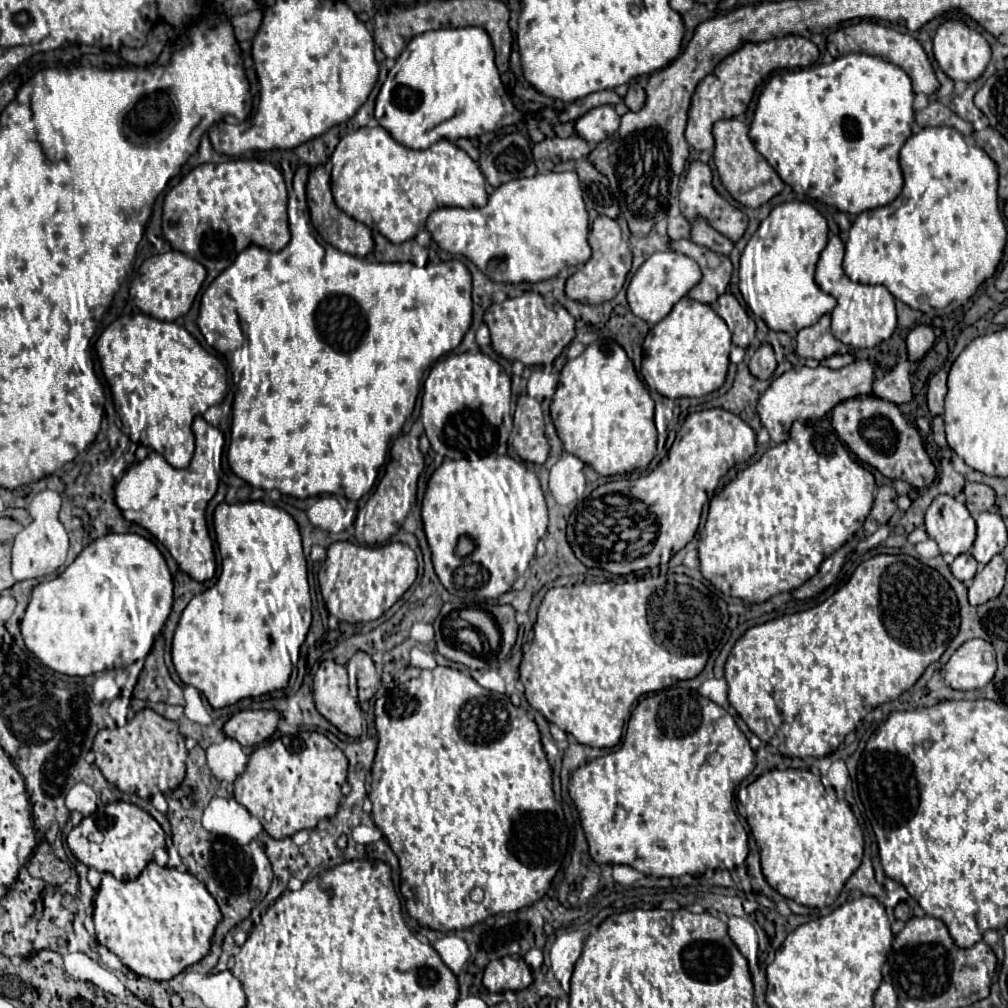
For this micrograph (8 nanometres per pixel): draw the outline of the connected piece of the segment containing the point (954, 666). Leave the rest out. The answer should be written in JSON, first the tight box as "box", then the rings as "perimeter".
{"box":[945,640,995,690],"perimeter":[[[967,640],[945,664],[945,682],[953,690],[977,690],[995,676],[995,652],[985,640]]]}

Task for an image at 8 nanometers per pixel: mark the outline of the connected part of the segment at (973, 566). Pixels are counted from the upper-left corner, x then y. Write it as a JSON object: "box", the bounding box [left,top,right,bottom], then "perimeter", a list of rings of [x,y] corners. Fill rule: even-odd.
{"box":[951,554,977,582],"perimeter":[[[959,554],[953,564],[951,564],[951,574],[961,580],[961,582],[969,582],[977,572],[977,560],[971,554]]]}

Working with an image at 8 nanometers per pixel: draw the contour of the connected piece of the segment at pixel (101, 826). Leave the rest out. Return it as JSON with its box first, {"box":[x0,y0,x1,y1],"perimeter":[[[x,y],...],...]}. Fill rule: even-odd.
{"box":[67,802,165,880],"perimeter":[[[111,802],[95,814],[83,818],[81,824],[69,832],[67,844],[73,856],[87,868],[111,872],[117,880],[135,880],[153,860],[155,848],[165,846],[165,832],[157,820],[139,806],[127,802]]]}

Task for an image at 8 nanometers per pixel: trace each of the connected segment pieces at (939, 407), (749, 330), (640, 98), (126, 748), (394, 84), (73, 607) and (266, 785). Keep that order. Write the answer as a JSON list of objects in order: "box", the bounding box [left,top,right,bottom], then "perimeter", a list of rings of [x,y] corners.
[{"box":[927,370,947,416],"perimeter":[[[939,370],[931,380],[927,388],[927,406],[933,416],[943,414],[943,400],[947,394],[947,372]]]},{"box":[717,293,755,348],"perimeter":[[[731,293],[721,295],[717,300],[717,314],[729,324],[733,344],[747,348],[755,336],[755,322]]]},{"box":[623,82,647,110],"perimeter":[[[631,82],[629,92],[627,92],[627,96],[623,98],[623,102],[627,104],[629,110],[641,110],[641,106],[645,104],[645,98],[647,98],[647,94],[645,94],[643,86],[637,84],[637,82]]]},{"box":[93,708,187,798],"perimeter":[[[151,708],[139,710],[133,720],[123,728],[103,728],[93,742],[95,766],[107,778],[109,784],[121,792],[137,794],[139,798],[151,798],[157,792],[175,790],[185,778],[187,748],[185,738],[179,734],[177,722],[171,722]]]},{"box":[374,28,523,150],"perimeter":[[[441,28],[415,36],[389,70],[385,84],[375,100],[374,118],[403,146],[423,150],[437,140],[477,138],[487,132],[495,132],[517,124],[523,114],[515,110],[505,86],[501,84],[499,70],[495,66],[495,54],[491,40],[483,28]]]},{"box":[21,534,173,676],"perimeter":[[[107,534],[93,540],[55,580],[33,588],[21,620],[21,636],[51,670],[89,676],[145,658],[171,604],[173,580],[157,546],[139,534]]]},{"box":[233,732,347,838],"perimeter":[[[319,732],[281,736],[253,750],[245,772],[233,784],[235,798],[259,818],[269,836],[289,838],[299,830],[313,830],[323,818],[337,812],[347,768],[345,754]]]}]

